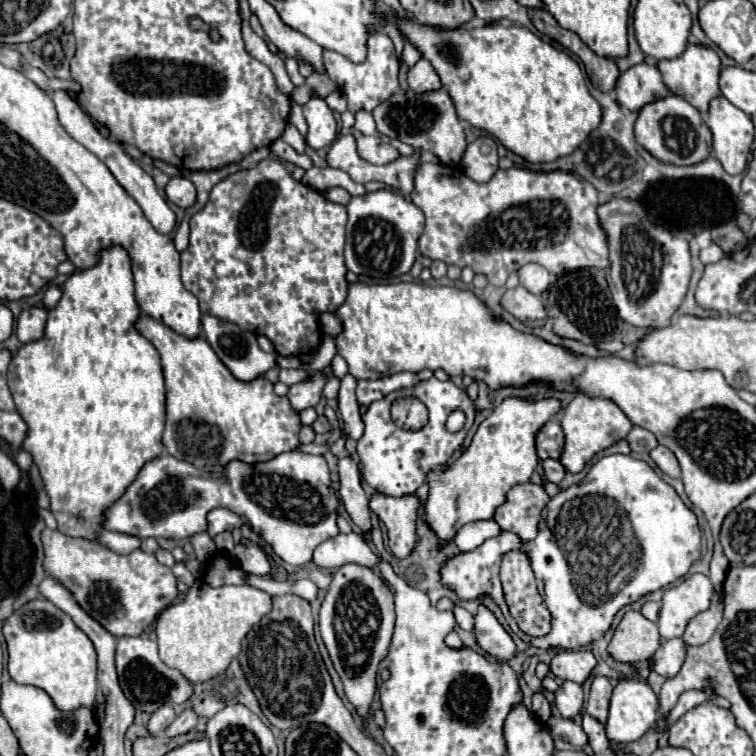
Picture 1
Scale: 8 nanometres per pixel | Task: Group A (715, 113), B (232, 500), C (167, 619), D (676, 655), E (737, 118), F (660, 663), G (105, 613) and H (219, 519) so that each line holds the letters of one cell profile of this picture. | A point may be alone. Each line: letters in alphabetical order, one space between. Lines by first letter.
A E
B
C
D F
G
H

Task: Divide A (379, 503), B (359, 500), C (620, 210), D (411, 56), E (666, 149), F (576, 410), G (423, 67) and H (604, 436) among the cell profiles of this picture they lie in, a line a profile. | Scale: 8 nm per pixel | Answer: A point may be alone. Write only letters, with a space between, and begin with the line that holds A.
A
B
C
D
E
F H
G

